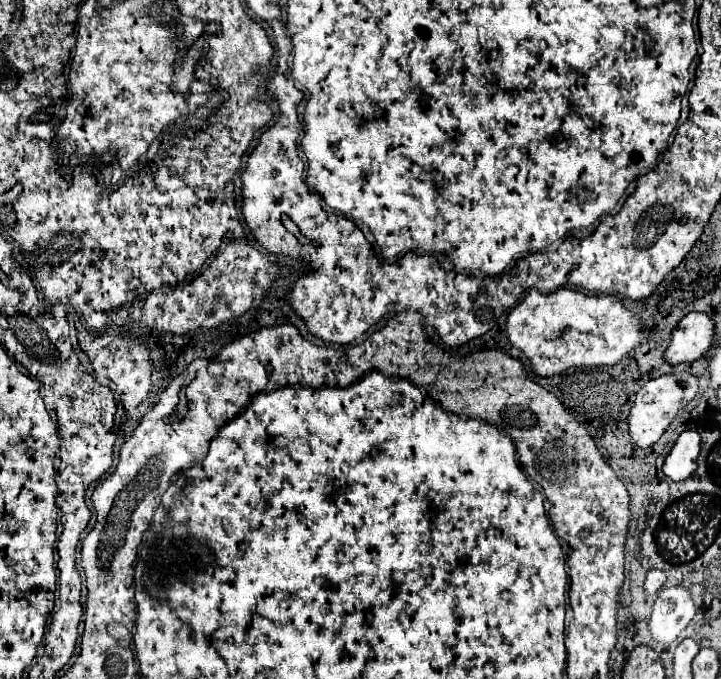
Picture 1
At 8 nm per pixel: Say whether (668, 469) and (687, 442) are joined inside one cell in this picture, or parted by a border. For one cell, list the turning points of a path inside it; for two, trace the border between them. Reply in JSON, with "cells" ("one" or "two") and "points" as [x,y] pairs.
{"cells":"one","points":[[679,455]]}

